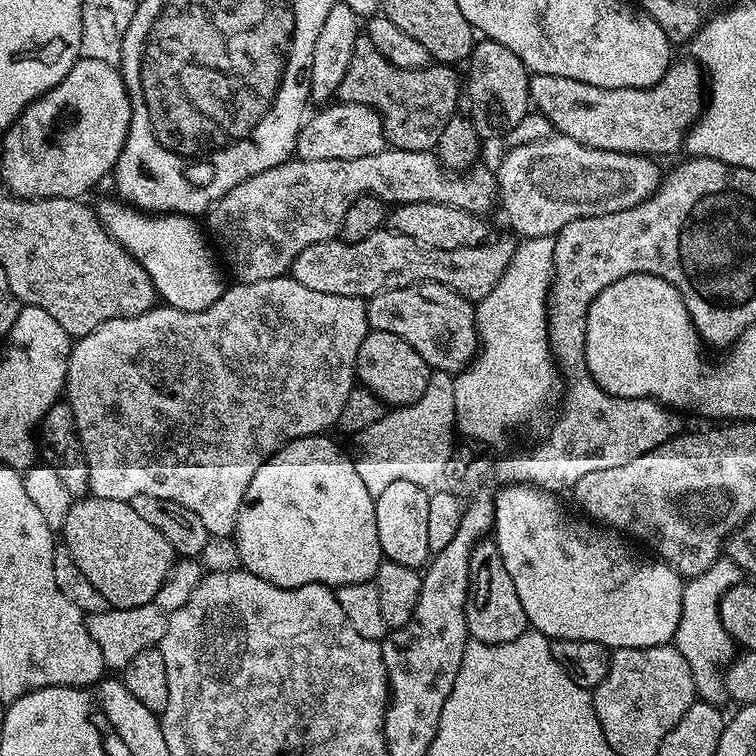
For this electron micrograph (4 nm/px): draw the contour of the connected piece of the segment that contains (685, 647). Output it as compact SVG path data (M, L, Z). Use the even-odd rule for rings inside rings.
M730 558L716 560L710 570L689 579L684 585L682 594L682 614L678 622L678 630L674 637L674 646L686 658L696 683L699 699L709 704L719 705L720 699L725 699L726 689L721 666L727 665L733 659L734 641L722 624L720 617L720 600L733 586L741 583L740 567Z

